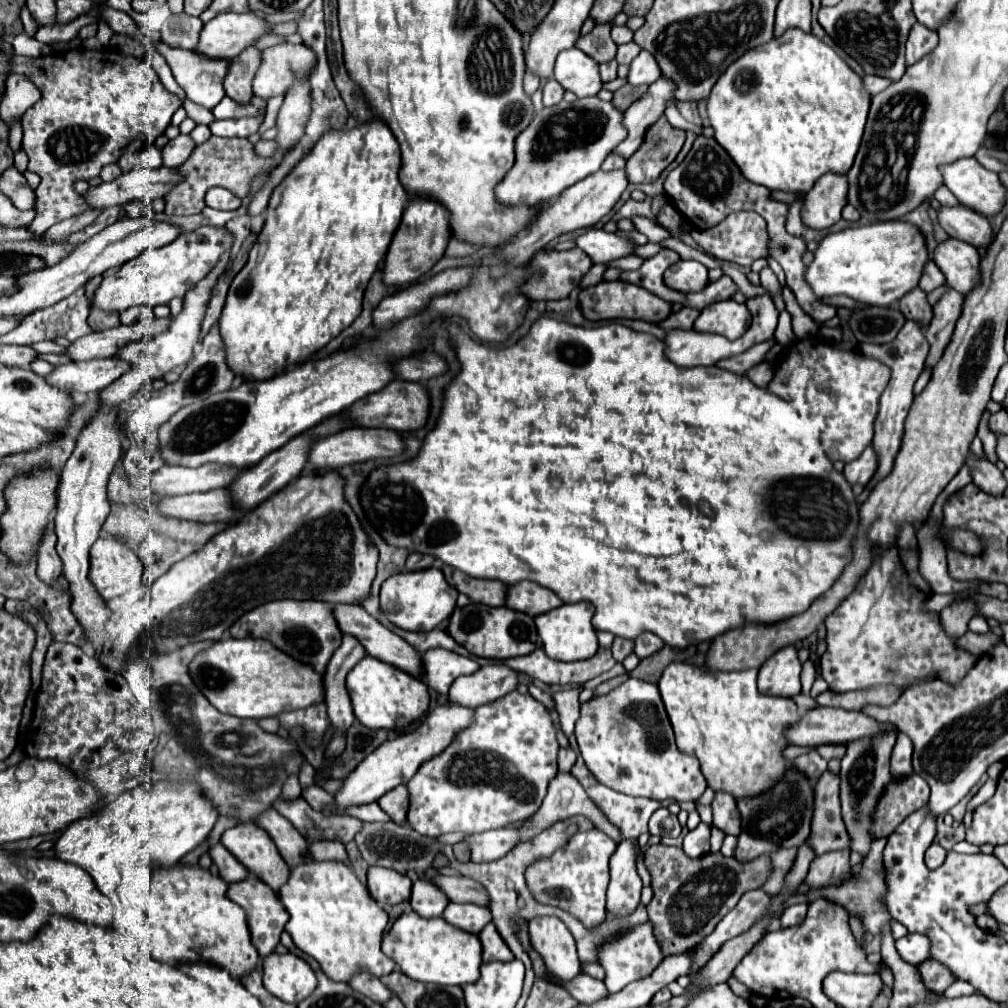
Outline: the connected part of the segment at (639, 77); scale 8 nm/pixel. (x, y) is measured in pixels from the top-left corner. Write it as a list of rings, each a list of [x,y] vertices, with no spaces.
[[[642,50],[630,64],[628,72],[628,84],[632,86],[642,86],[642,84],[652,84],[660,78],[660,68],[656,60],[652,58],[650,52]]]

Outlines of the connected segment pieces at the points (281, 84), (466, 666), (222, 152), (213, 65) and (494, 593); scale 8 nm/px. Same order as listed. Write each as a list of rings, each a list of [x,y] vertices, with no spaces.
[[[288,42],[264,48],[260,56],[262,62],[252,80],[252,90],[264,100],[284,94],[298,76],[308,76],[316,64],[316,56],[310,48]]]
[[[432,648],[428,652],[422,652],[420,660],[422,660],[420,680],[426,680],[426,684],[438,694],[446,694],[450,684],[458,676],[472,674],[480,668],[474,660],[444,648]]]
[[[210,136],[208,142],[196,146],[192,156],[176,168],[180,182],[174,184],[172,190],[164,196],[164,202],[166,202],[164,212],[168,216],[188,216],[188,214],[200,212],[206,206],[204,196],[208,188],[214,188],[214,186],[226,188],[238,198],[246,198],[252,178],[256,176],[256,172],[264,172],[264,168],[272,168],[272,160],[256,156],[252,152],[252,144],[246,138],[228,140],[228,138]]]
[[[164,42],[154,46],[172,68],[172,74],[176,74],[176,82],[184,88],[188,100],[212,110],[224,98],[222,80],[226,76],[228,60],[204,58],[196,52],[172,48]]]
[[[442,566],[442,572],[446,580],[462,594],[466,594],[470,600],[484,604],[484,606],[500,606],[506,604],[508,596],[508,586],[502,584],[500,580],[476,580],[466,576],[464,572],[452,568],[452,566]]]

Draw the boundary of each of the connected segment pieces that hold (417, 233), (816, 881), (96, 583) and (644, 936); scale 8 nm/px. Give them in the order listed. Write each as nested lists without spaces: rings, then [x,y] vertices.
[[[412,196],[408,208],[404,210],[402,222],[390,244],[386,262],[384,262],[384,282],[386,284],[412,284],[422,274],[426,274],[446,252],[448,240],[452,236],[450,212],[440,206],[440,202],[430,200],[428,196]]]
[[[838,850],[816,856],[810,864],[810,872],[806,876],[806,884],[810,890],[822,888],[838,888],[850,878],[850,852]]]
[[[100,534],[90,550],[88,580],[104,602],[122,596],[132,586],[142,584],[144,564],[120,540]]]
[[[644,922],[638,924],[634,928],[628,928],[616,936],[610,936],[600,948],[598,948],[598,962],[604,968],[606,976],[604,976],[604,984],[608,988],[610,994],[620,992],[626,984],[640,980],[644,976],[650,976],[658,964],[664,960],[664,954],[660,950],[660,944],[654,936],[654,928],[652,922]]]

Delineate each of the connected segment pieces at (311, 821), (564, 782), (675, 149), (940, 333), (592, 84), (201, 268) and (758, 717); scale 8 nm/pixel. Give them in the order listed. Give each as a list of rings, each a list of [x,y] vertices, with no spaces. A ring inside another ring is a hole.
[[[280,796],[280,800],[276,800],[274,808],[284,818],[288,818],[294,824],[294,828],[308,840],[334,838],[334,840],[340,840],[346,844],[362,828],[362,822],[352,816],[324,818],[320,812],[314,812],[302,796],[298,796],[296,800],[286,800]]]
[[[558,772],[556,778],[550,782],[548,794],[546,794],[546,798],[544,798],[540,810],[538,810],[532,818],[528,818],[528,820],[518,828],[518,836],[520,836],[518,842],[532,840],[532,838],[538,836],[540,832],[544,832],[544,830],[548,830],[550,826],[554,826],[556,822],[562,822],[562,820],[568,820],[568,818],[574,818],[574,816],[586,816],[588,820],[594,822],[596,828],[604,830],[612,840],[618,842],[618,828],[614,828],[610,822],[604,820],[604,816],[600,814],[600,810],[596,808],[596,804],[588,798],[588,794],[586,794],[584,788],[578,784],[578,780],[576,780],[572,774],[562,774],[562,772]]]
[[[660,116],[658,122],[648,128],[640,148],[626,162],[628,182],[654,182],[662,170],[678,156],[684,140],[686,132],[674,128],[666,116]]]
[[[944,284],[944,288],[946,288],[946,292],[932,308],[934,316],[932,316],[932,322],[926,330],[926,338],[930,342],[930,354],[928,354],[926,366],[934,366],[940,360],[944,348],[950,342],[950,336],[954,332],[956,320],[960,318],[962,304],[964,304],[964,296],[960,292],[956,292],[948,284]]]
[[[568,48],[558,54],[554,66],[554,78],[564,90],[574,92],[578,98],[596,96],[602,80],[598,74],[598,62],[578,48]]]
[[[204,226],[188,234],[180,234],[172,244],[156,250],[144,250],[140,256],[124,262],[112,276],[104,276],[98,290],[92,294],[92,308],[104,312],[124,312],[132,306],[158,306],[168,304],[172,298],[184,298],[184,294],[200,282],[218,262],[220,254],[232,246],[232,236],[226,228]]]
[[[676,662],[668,664],[658,680],[678,748],[700,760],[712,790],[724,790],[734,798],[768,790],[792,766],[782,758],[782,750],[788,746],[782,732],[788,724],[798,722],[798,708],[792,698],[758,692],[756,676],[758,670],[722,672]]]

